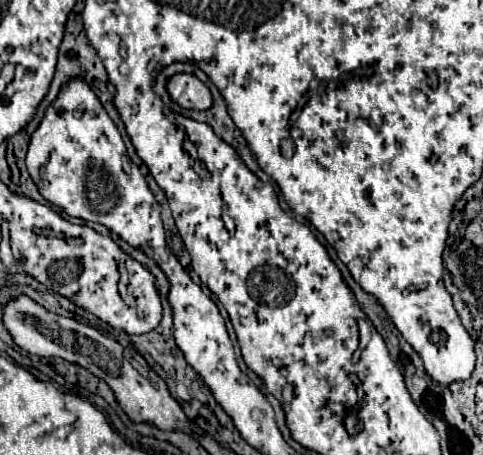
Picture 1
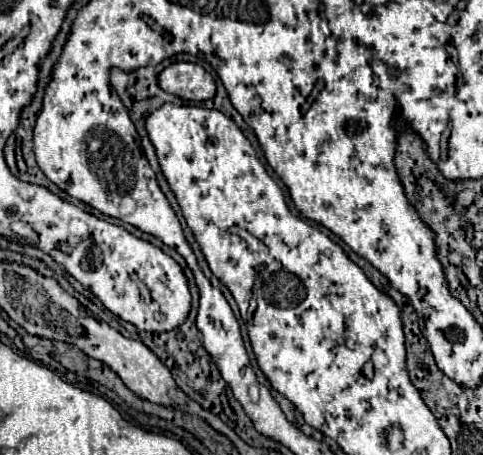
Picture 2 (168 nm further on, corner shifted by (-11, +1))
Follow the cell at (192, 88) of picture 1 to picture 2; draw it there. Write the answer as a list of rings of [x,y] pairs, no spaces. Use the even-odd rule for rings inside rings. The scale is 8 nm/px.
[[[171,63],[157,75],[157,83],[163,91],[185,101],[207,101],[215,97],[213,77],[197,63]]]

